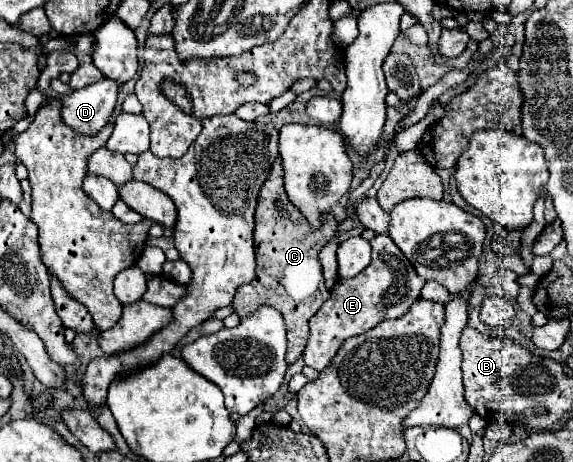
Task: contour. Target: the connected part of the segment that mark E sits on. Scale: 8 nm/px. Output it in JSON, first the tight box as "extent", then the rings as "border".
{"extent":[303,234,425,372],"border":[[[377,234],[371,240],[371,256],[371,264],[357,278],[339,280],[339,284],[335,284],[331,298],[309,320],[309,340],[303,352],[305,366],[311,366],[319,372],[325,370],[347,338],[363,334],[387,318],[403,316],[419,298],[425,280],[417,276],[411,262],[401,254],[387,234]]]}

